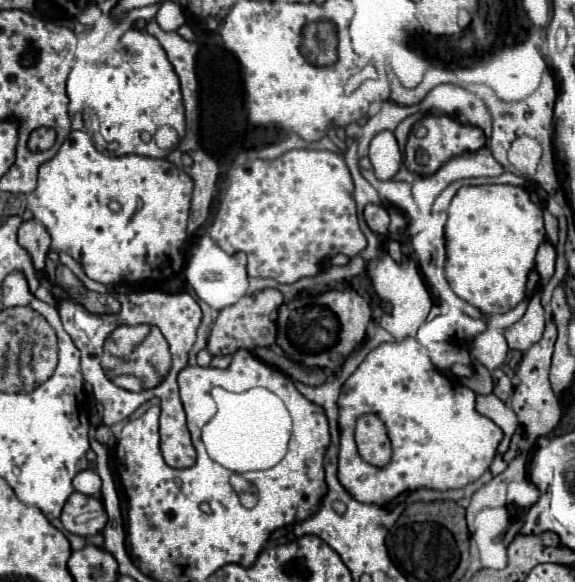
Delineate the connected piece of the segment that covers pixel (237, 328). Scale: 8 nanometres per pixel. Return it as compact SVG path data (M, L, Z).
M265 288L255 294L245 294L237 304L227 306L219 312L219 318L215 320L215 326L209 334L207 350L209 354L235 354L239 348L253 350L257 346L271 346L275 344L277 328L275 328L275 314L277 308L283 304L283 296L275 288Z

